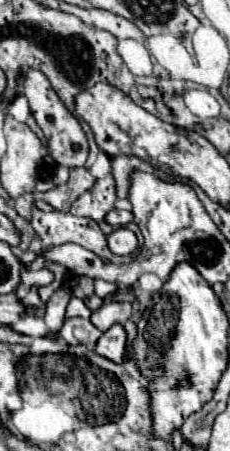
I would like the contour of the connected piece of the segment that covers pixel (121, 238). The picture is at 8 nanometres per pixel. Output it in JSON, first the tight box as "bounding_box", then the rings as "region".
{"bounding_box":[106,228,138,256],"region":[[[116,228],[112,234],[108,234],[106,240],[108,240],[108,248],[114,254],[120,254],[120,256],[132,254],[138,248],[136,234],[132,230],[128,230],[128,228]]]}

